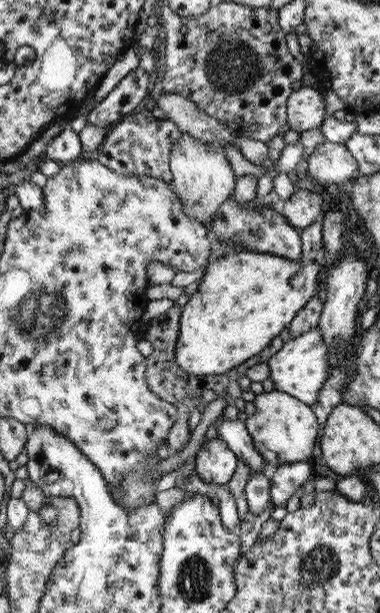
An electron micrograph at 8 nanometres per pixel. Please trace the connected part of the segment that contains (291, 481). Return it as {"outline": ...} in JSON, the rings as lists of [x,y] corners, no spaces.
{"outline":[[[295,462],[271,469],[272,501],[274,506],[285,506],[296,489],[312,479],[312,467],[308,462]]]}

